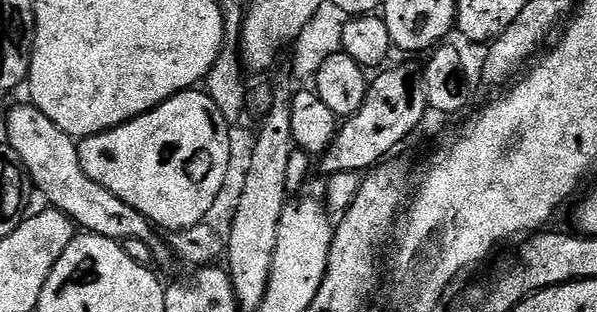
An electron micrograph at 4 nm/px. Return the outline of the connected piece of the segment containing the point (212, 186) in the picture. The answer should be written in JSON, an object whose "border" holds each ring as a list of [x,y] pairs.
{"border":[[[190,90],[180,92],[178,96],[163,101],[158,108],[152,108],[109,132],[84,137],[77,145],[77,153],[91,182],[111,190],[111,194],[123,198],[127,206],[135,206],[150,224],[171,233],[202,223],[207,210],[219,197],[227,173],[228,134],[227,123],[208,93]]]}

